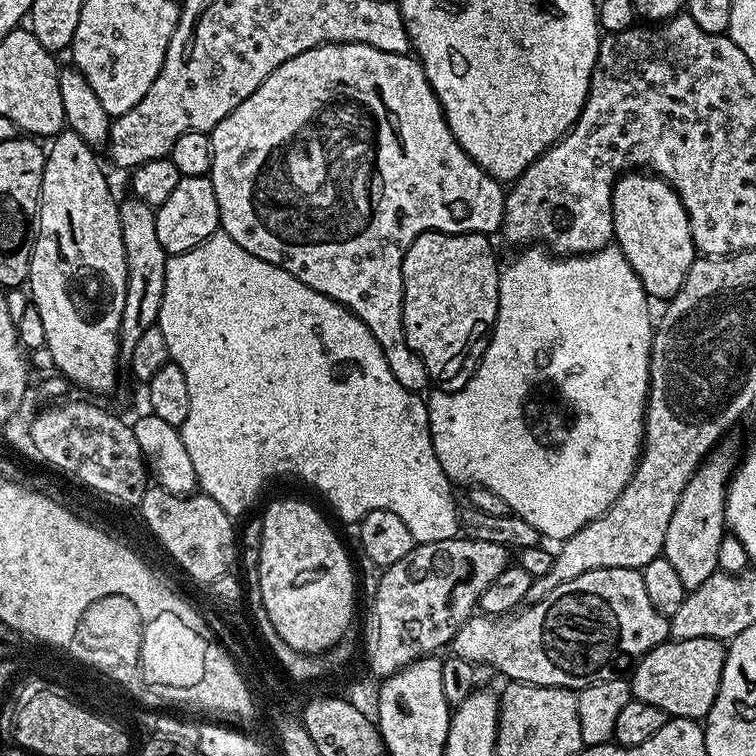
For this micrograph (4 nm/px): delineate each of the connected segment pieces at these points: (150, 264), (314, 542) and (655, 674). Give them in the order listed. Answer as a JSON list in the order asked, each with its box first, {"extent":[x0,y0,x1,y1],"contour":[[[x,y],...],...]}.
[{"extent":[120,198,168,354],"contour":[[[135,198],[121,199],[120,225],[122,226],[122,246],[126,250],[126,306],[122,310],[120,323],[121,353],[131,354],[134,346],[138,346],[138,338],[146,334],[155,324],[162,306],[162,290],[166,282],[166,262],[168,253],[162,250],[162,242],[158,242],[158,222],[156,208],[151,204]]]},{"extent":[258,500,358,654],"contour":[[[276,500],[262,513],[258,586],[262,590],[262,606],[266,606],[274,630],[286,646],[296,652],[324,654],[345,639],[344,631],[351,626],[352,611],[356,608],[358,576],[354,571],[354,560],[348,557],[343,542],[314,505],[304,500]]]},{"extent":[631,638,725,721],"contour":[[[669,638],[651,648],[631,669],[632,699],[658,706],[677,720],[703,721],[718,698],[725,653],[725,645],[714,638]]]}]

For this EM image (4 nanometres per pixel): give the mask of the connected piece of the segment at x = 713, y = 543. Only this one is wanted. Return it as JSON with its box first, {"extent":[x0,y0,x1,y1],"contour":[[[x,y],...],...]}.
{"extent":[662,450,738,590],"contour":[[[713,450],[690,478],[678,506],[666,529],[666,542],[662,555],[674,566],[678,578],[682,578],[685,590],[702,586],[719,569],[718,548],[726,535],[724,511],[728,505],[728,485],[738,464],[738,456],[732,452]]]}

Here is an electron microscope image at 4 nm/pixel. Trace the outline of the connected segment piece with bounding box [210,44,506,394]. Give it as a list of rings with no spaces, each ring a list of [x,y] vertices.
[[[319,44],[316,48],[306,50],[294,58],[282,62],[282,66],[278,66],[278,70],[274,70],[274,74],[270,74],[270,78],[266,78],[266,82],[262,82],[262,86],[258,86],[258,90],[254,90],[254,94],[250,94],[250,98],[246,98],[246,102],[239,104],[230,114],[226,114],[226,118],[222,118],[222,122],[218,122],[218,126],[212,129],[210,135],[212,138],[212,171],[210,179],[214,186],[214,198],[218,198],[218,214],[220,215],[220,228],[222,231],[230,238],[234,238],[234,242],[238,242],[238,246],[242,246],[242,250],[250,250],[250,254],[254,254],[254,258],[262,258],[262,262],[270,262],[274,266],[294,274],[294,278],[298,278],[298,282],[306,282],[306,286],[318,290],[318,294],[326,294],[326,298],[338,302],[344,308],[349,308],[359,320],[366,324],[371,334],[377,339],[378,344],[385,352],[386,362],[389,363],[390,370],[393,371],[393,376],[398,378],[398,382],[407,391],[419,394],[423,393],[423,388],[429,387],[430,384],[428,371],[422,362],[422,358],[418,358],[418,354],[414,354],[410,350],[410,346],[404,337],[404,319],[402,318],[402,310],[404,309],[402,262],[404,261],[406,250],[410,250],[414,238],[418,238],[423,232],[449,232],[450,234],[466,234],[467,232],[499,233],[504,223],[506,188],[501,181],[496,180],[486,170],[482,170],[482,166],[474,163],[466,154],[466,150],[462,150],[462,146],[458,146],[450,126],[444,121],[444,111],[434,94],[434,90],[430,86],[430,82],[426,78],[426,74],[422,70],[420,61],[408,54],[390,54],[386,50],[378,50],[374,46],[366,46],[365,44]]]

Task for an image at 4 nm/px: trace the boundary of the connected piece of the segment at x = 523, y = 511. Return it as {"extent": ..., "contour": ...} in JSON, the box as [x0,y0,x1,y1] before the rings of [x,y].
{"extent":[427,246,654,542],"contour":[[[528,246],[517,252],[520,253],[508,265],[505,263],[500,273],[496,324],[492,328],[492,335],[488,337],[488,345],[476,373],[470,378],[470,382],[466,382],[466,386],[462,386],[462,390],[445,393],[436,390],[433,391],[432,397],[427,397],[429,430],[438,462],[451,481],[457,485],[489,488],[494,494],[498,494],[498,498],[502,498],[502,502],[506,502],[509,513],[530,522],[530,526],[534,526],[534,530],[538,530],[541,537],[548,539],[549,536],[553,542],[559,542],[601,516],[620,497],[634,474],[636,463],[640,460],[650,385],[648,367],[652,365],[654,316],[652,320],[651,314],[648,313],[650,297],[620,248],[609,246],[591,252],[588,256],[563,258],[543,246]]]}

